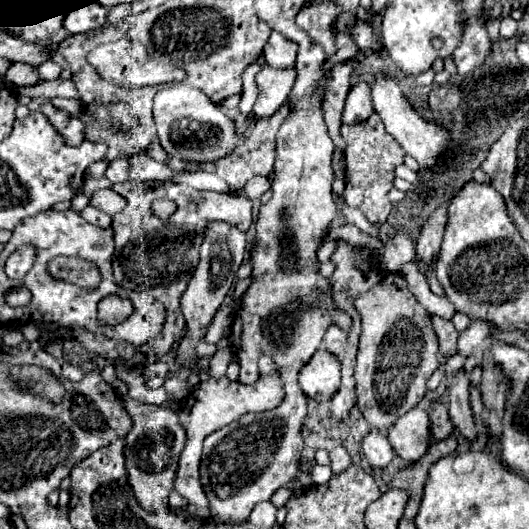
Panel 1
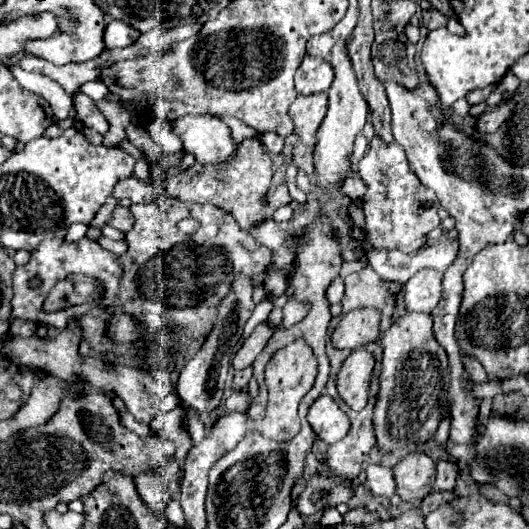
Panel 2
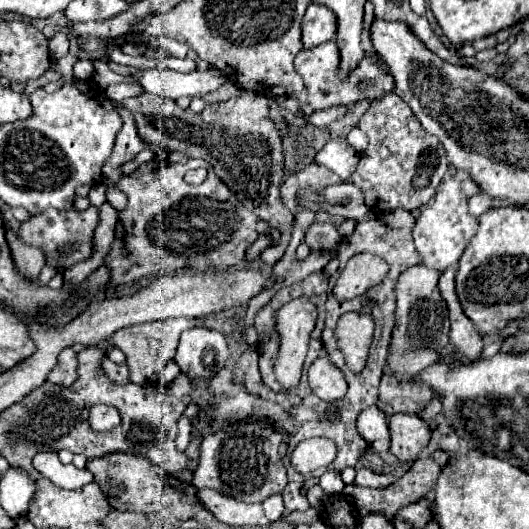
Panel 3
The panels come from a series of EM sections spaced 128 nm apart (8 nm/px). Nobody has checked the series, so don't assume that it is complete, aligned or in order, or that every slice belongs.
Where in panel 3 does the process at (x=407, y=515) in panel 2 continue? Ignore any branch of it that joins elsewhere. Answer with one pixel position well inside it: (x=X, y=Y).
(x=419, y=482)

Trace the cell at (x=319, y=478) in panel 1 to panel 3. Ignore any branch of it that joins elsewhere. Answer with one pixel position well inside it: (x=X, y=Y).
(x=333, y=485)

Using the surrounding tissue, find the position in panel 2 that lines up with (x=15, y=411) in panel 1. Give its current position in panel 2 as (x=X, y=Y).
(x=23, y=428)

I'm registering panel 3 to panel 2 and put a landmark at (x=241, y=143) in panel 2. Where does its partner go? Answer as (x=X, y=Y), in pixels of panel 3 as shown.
(x=242, y=99)

